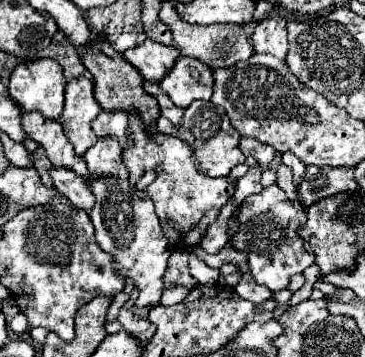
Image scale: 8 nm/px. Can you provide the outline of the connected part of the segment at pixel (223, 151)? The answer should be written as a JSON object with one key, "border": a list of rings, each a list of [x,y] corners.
{"border":[[[204,100],[192,102],[184,110],[184,116],[182,116],[182,120],[178,124],[170,124],[170,120],[160,116],[156,126],[158,126],[158,132],[170,134],[170,136],[180,138],[182,142],[186,142],[192,148],[194,156],[196,156],[196,162],[198,162],[196,168],[200,172],[212,176],[212,178],[214,176],[228,176],[228,172],[236,164],[242,164],[246,160],[246,156],[238,148],[240,134],[230,126],[230,120],[226,118],[226,112],[222,108],[218,108],[218,106],[214,106],[212,102],[204,102]]]}

